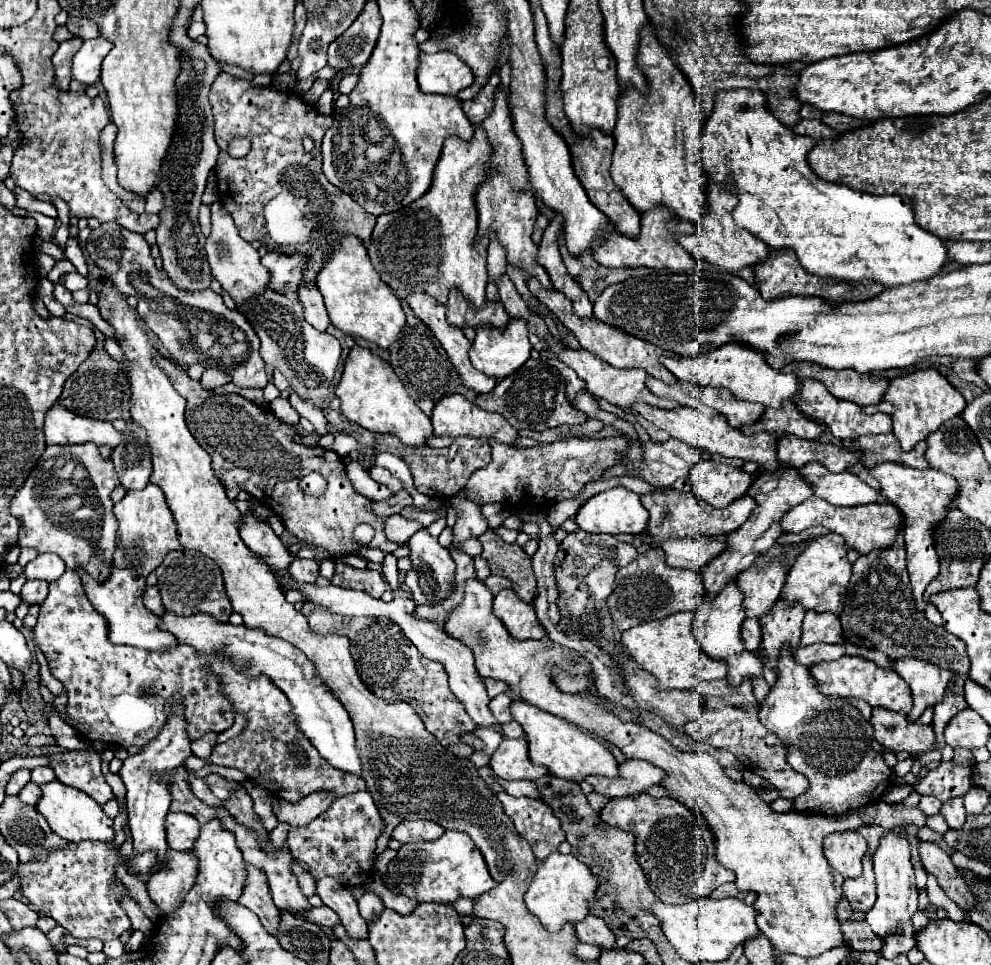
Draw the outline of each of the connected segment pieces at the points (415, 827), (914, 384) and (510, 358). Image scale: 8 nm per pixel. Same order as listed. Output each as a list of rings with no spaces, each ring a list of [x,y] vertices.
[[[403,820],[393,830],[393,838],[405,844],[405,842],[417,842],[417,840],[435,840],[443,832],[445,830],[437,822],[431,822],[431,820]]]
[[[927,368],[927,370],[919,370],[919,372],[911,372],[911,374],[893,378],[883,400],[877,405],[862,407],[862,410],[867,415],[877,412],[889,414],[893,420],[893,434],[897,436],[901,448],[913,450],[915,444],[925,440],[931,432],[935,432],[939,424],[959,416],[965,404],[967,404],[965,398],[955,386],[951,386],[935,368]]]
[[[511,318],[505,332],[499,332],[499,330],[493,330],[493,328],[479,328],[475,330],[477,336],[473,340],[473,346],[471,346],[471,352],[469,352],[469,358],[471,358],[471,364],[481,370],[483,374],[495,378],[495,380],[503,380],[505,376],[509,376],[511,372],[519,370],[527,358],[531,356],[531,342],[529,342],[529,330],[527,330],[527,322],[525,320],[517,320],[517,318]]]

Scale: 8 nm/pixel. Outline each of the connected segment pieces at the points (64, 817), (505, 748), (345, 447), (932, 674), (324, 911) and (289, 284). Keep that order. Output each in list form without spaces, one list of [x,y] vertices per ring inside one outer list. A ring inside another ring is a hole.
[[[59,780],[43,784],[41,790],[43,790],[43,796],[35,808],[39,812],[43,812],[51,830],[55,830],[61,838],[65,838],[69,842],[81,842],[81,840],[113,842],[113,838],[115,838],[113,820],[101,810],[101,806],[91,796],[87,796],[81,790],[75,790],[71,786],[59,784]]]
[[[503,738],[489,764],[493,772],[505,780],[537,780],[547,774],[547,768],[531,764],[525,738]]]
[[[337,434],[335,436],[335,442],[333,442],[333,446],[331,446],[339,456],[343,456],[343,454],[349,454],[349,452],[353,452],[353,450],[357,450],[359,452],[359,442],[357,440],[353,440],[351,436],[343,436],[343,434]]]
[[[917,658],[895,660],[895,672],[913,690],[913,710],[907,714],[907,720],[917,720],[923,710],[941,702],[945,696],[945,688],[953,678],[951,670],[943,670]]]
[[[326,905],[321,908],[311,908],[311,912],[307,912],[307,916],[303,916],[303,918],[307,918],[309,922],[315,922],[315,924],[325,924],[325,926],[341,924],[339,914]]]
[[[267,252],[261,258],[261,264],[269,270],[271,280],[269,288],[281,292],[281,294],[295,294],[303,276],[303,270],[307,268],[307,260],[299,254],[285,256],[277,252]]]

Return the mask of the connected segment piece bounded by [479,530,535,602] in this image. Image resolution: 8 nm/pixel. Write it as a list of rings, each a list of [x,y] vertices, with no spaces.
[[[493,530],[481,534],[479,542],[483,544],[481,558],[487,560],[491,574],[509,578],[515,584],[513,590],[519,594],[519,598],[531,602],[535,596],[535,576],[531,570],[531,558],[527,558],[525,564],[523,548],[503,542],[503,538]]]

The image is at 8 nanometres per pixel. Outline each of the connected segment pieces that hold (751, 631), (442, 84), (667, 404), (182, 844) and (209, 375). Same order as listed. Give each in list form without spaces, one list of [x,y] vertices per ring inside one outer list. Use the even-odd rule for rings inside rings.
[[[745,620],[743,626],[741,626],[741,636],[743,636],[745,648],[747,648],[749,652],[755,652],[755,650],[759,648],[762,640],[759,622],[757,622],[757,620]]]
[[[453,52],[419,54],[417,82],[425,94],[457,96],[463,88],[473,84],[471,68]]]
[[[551,334],[547,336],[547,342],[549,342],[551,350],[557,354],[557,358],[577,372],[577,376],[585,382],[585,390],[587,390],[591,396],[603,398],[603,400],[607,400],[607,402],[611,402],[611,404],[615,404],[615,406],[619,406],[619,408],[623,408],[623,410],[631,410],[633,404],[637,404],[637,402],[649,404],[649,406],[653,406],[653,408],[663,408],[663,410],[673,410],[673,408],[677,408],[675,402],[671,402],[671,400],[667,400],[667,398],[657,398],[655,394],[651,394],[651,390],[649,390],[647,384],[645,384],[645,380],[649,378],[647,372],[643,372],[643,370],[639,370],[639,368],[633,368],[633,370],[617,370],[617,368],[609,366],[607,362],[603,362],[601,358],[593,356],[593,354],[587,352],[587,350],[577,350],[577,352],[575,352],[575,350],[565,348],[563,344],[555,342],[555,340],[551,338]]]
[[[169,812],[165,828],[171,850],[191,850],[195,838],[199,836],[199,822],[185,812]]]
[[[217,368],[206,369],[200,380],[201,386],[206,390],[213,390],[229,382],[231,382],[230,376]]]

